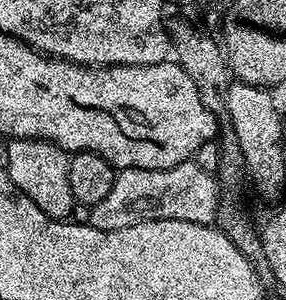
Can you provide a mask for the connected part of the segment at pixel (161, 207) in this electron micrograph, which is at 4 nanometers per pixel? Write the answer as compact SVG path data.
M195 161L161 171L126 167L117 170L116 180L114 185L110 185L110 193L106 193L106 198L91 208L91 224L103 231L126 229L151 219L177 219L212 225L216 223L221 194L217 176L202 169Z

